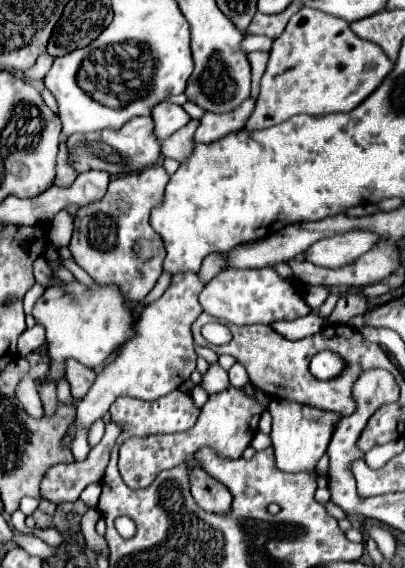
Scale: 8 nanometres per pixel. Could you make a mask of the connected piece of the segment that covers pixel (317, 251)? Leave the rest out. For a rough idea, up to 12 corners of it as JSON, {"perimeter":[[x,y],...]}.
{"perimeter":[[353,230],[315,242],[305,258],[341,268],[381,238]]}

